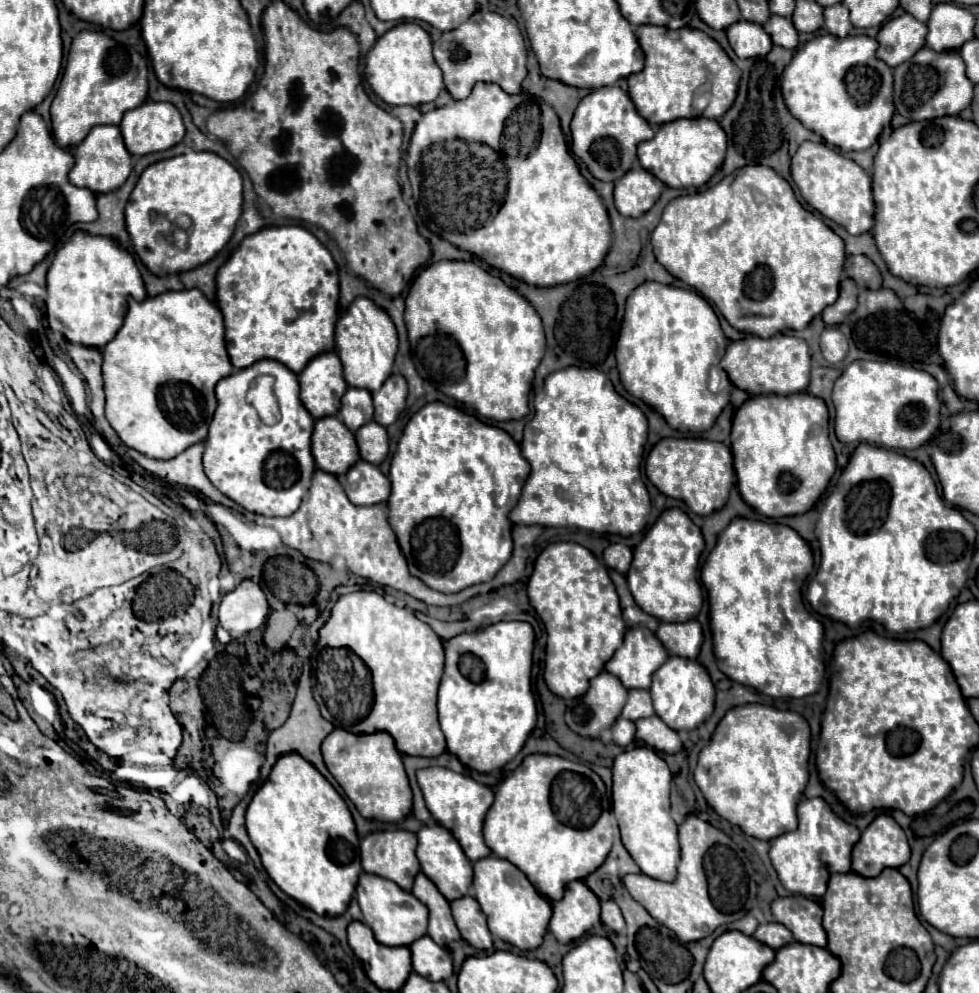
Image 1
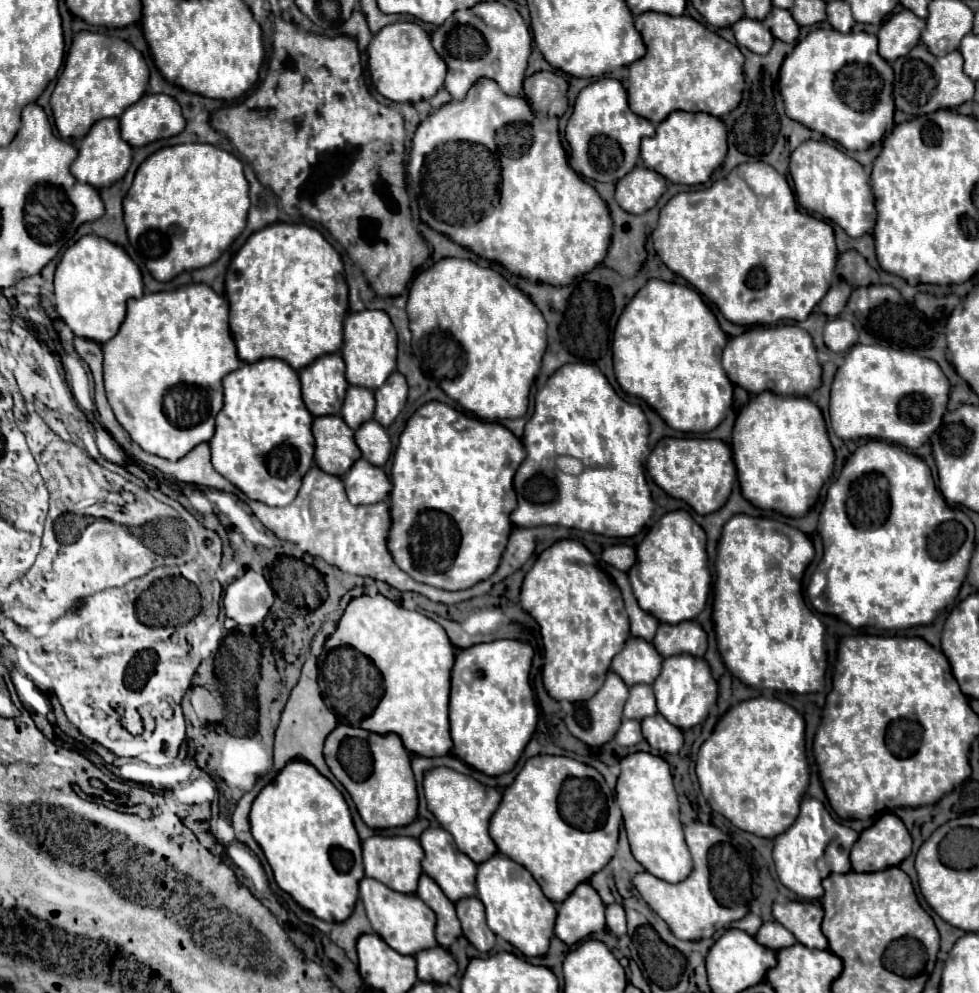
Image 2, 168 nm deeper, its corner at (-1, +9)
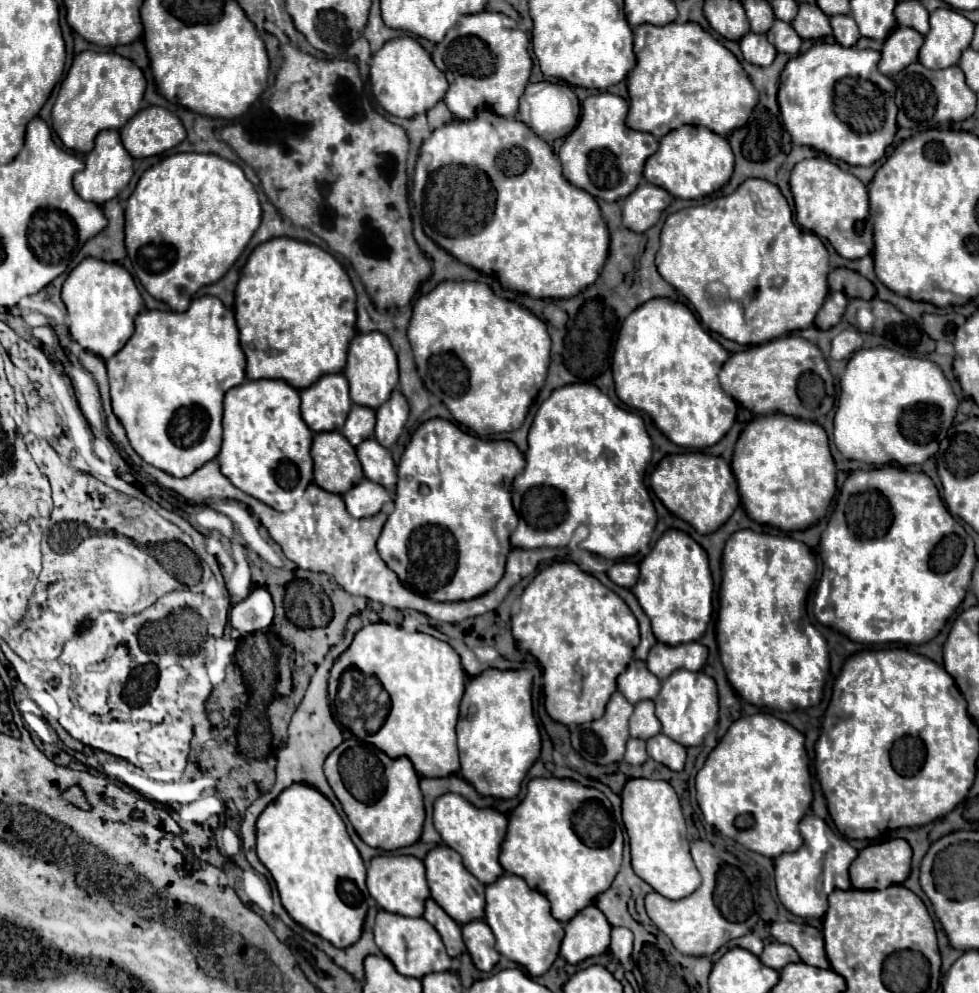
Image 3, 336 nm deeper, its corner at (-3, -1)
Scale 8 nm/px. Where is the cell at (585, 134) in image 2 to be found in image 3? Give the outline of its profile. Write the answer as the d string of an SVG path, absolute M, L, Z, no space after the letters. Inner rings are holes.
M596 93L586 97L582 103L580 123L566 137L558 153L564 167L564 177L572 185L588 191L592 197L608 203L628 197L638 187L646 159L658 151L656 137L624 125L626 113L628 103L618 95Z

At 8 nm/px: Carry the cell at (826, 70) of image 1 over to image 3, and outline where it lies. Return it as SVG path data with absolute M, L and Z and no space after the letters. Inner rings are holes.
M816 43L806 53L790 59L780 75L778 105L786 131L794 145L806 145L816 151L830 155L832 159L844 161L848 165L872 165L884 157L886 147L896 135L896 103L894 103L894 83L878 71L880 53L872 49L842 47L838 43Z

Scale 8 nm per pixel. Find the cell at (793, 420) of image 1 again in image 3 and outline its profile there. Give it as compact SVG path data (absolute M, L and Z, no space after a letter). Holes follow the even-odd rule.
M762 415L754 419L738 437L732 457L732 471L738 481L742 507L756 523L776 527L780 531L802 531L812 527L826 515L830 501L836 493L836 465L830 455L826 431L812 421L796 419L790 415Z

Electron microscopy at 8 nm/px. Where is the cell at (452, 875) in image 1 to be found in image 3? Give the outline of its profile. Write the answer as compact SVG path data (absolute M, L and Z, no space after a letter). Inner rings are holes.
M438 845L432 851L428 851L424 865L426 865L426 879L430 885L432 899L440 903L440 907L444 907L444 911L452 915L456 923L464 925L464 923L470 923L472 919L484 917L484 885L464 867L456 851L452 851L446 845Z

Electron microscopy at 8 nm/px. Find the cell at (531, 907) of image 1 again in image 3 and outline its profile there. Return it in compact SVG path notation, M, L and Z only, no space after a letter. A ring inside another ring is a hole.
M502 875L496 883L486 887L486 917L496 937L496 951L510 961L522 965L532 977L544 975L558 957L560 939L564 939L562 923L550 915L550 903L538 891L530 889L524 879L516 875Z

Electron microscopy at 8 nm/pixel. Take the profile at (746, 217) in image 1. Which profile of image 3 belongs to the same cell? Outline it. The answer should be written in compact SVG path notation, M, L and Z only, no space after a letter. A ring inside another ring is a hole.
M746 179L732 195L668 215L660 235L656 267L696 309L700 321L724 339L760 345L812 325L828 293L828 251L820 237L800 229L780 189L764 179Z

